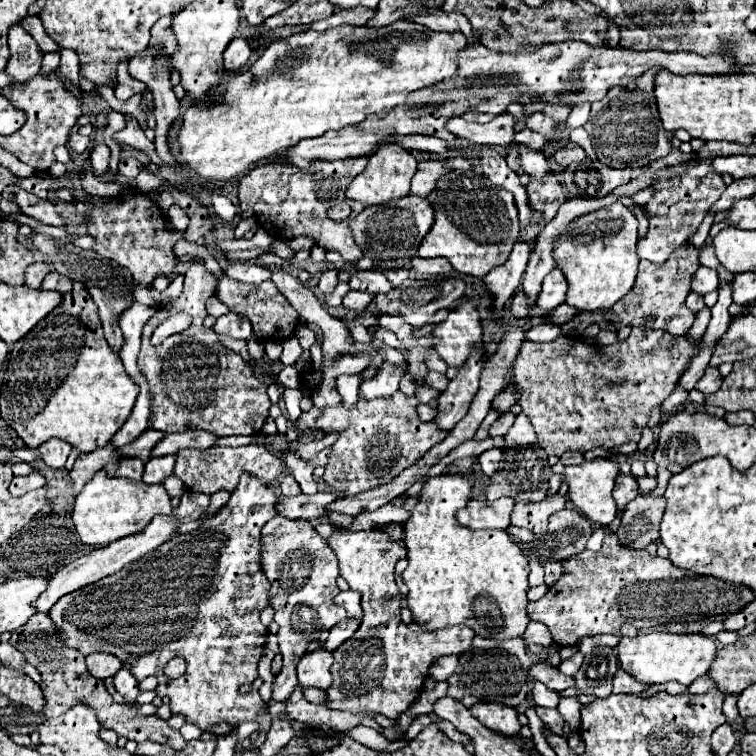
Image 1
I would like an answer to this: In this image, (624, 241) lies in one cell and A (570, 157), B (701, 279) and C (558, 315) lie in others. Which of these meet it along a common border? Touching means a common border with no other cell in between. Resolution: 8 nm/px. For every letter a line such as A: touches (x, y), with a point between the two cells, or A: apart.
A: apart
B: apart
C: touches (572, 306)

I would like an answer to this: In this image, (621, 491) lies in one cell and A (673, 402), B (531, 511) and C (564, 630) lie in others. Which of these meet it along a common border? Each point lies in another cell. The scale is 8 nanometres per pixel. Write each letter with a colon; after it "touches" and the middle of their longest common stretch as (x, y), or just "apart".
A: apart
B: apart
C: touches (630, 501)

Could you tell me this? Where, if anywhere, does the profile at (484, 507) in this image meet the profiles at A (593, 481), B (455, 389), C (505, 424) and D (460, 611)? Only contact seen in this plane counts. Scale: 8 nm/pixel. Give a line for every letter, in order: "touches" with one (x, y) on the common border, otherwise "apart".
A: apart
B: apart
C: apart
D: touches (468, 526)

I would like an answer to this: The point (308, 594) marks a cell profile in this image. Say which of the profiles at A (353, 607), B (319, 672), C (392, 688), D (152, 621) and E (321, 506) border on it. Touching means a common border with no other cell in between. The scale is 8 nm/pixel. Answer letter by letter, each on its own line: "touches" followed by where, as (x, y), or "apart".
A: touches (340, 605)
B: touches (296, 667)
C: touches (335, 555)
D: touches (260, 559)
E: touches (292, 518)

